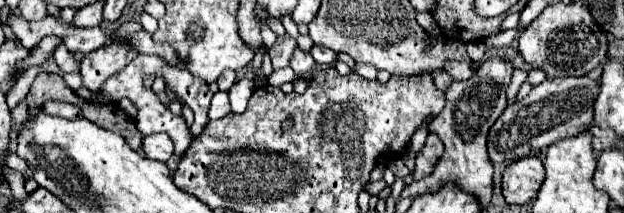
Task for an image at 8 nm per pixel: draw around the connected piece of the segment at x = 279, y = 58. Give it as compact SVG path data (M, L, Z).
M284 34L284 36L276 38L274 46L268 50L268 54L272 58L274 70L280 70L280 68L284 68L284 66L290 64L290 56L292 56L294 48L296 48L296 40L292 36Z

